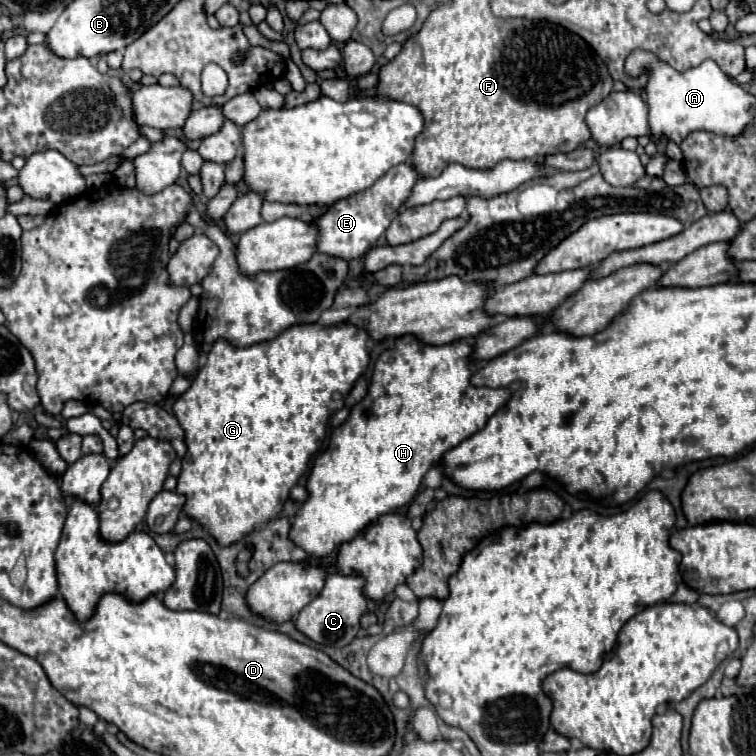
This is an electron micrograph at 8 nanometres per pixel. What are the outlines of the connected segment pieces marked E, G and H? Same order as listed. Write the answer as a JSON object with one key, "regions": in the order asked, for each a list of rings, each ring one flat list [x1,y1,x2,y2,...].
{"regions":[[[401,163,389,169,385,177,379,177,369,189,333,203,329,211,315,221,317,253,327,253,331,257,341,257,345,261,365,255,373,247,373,243,385,233,397,211,405,205,407,193,415,185,415,181,417,181,415,169,409,163]],[[339,323,339,325,331,325,331,327,295,325,287,331,283,331,273,341,257,343,257,345,251,345,251,347,245,347,245,349,243,347,233,347,225,339,219,339,213,345,213,349,209,351,207,363,195,375,191,387,173,403,173,413,175,413,177,421,181,421,181,427,185,429,185,443,187,443,187,453,183,457,183,469,181,469,181,475,177,479,177,489,175,489,177,493,185,495,185,499,187,499,183,515,187,515,187,517,195,519,199,525,203,525,215,537,215,541,219,545,233,545,239,539,243,539,245,535,249,535,257,525,277,517,281,513,285,501,289,499,291,487,307,471,307,465,309,465,311,457,317,453,319,443,325,439,329,417,335,411,333,403,345,403,345,397,349,395,353,383,365,373,367,363,369,363,367,341,369,341,369,335,363,329,359,329,355,325,347,325,347,323]],[[409,335,397,339,395,349,379,355,365,399,351,409,343,425,333,429,327,451,313,463,311,481,307,481,309,499,293,517,293,529,289,529,289,537,293,537,293,543,307,553,307,561,327,557,343,541,351,541,359,531,377,521,377,517,407,505,415,497,423,475,437,465,449,449,483,429,489,415,493,415,509,399,513,387,489,389,473,387,469,383,469,377,473,375,469,357,469,343,435,347,419,343]]]}

